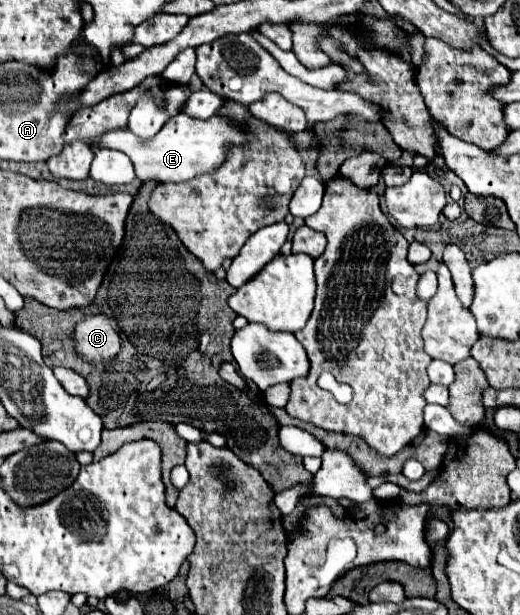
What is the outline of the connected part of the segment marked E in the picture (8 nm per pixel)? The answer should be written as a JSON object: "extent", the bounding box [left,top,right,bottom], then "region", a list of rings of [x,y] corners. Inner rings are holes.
{"extent":[99,113,253,183],"region":[[[179,113],[171,117],[159,135],[149,141],[135,139],[131,131],[111,131],[99,147],[117,149],[129,155],[129,159],[135,165],[135,173],[141,181],[159,181],[159,183],[183,183],[197,175],[213,173],[217,171],[225,159],[231,155],[233,147],[243,147],[249,143],[253,133],[243,129],[241,123],[225,117],[225,115],[213,115],[211,119],[193,119],[185,113]]]}

